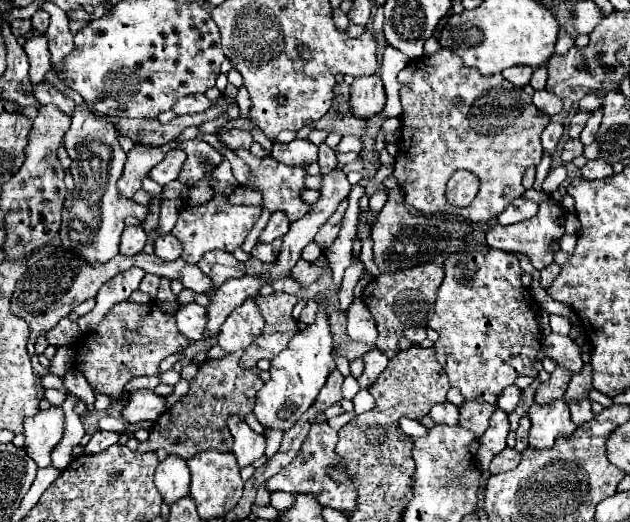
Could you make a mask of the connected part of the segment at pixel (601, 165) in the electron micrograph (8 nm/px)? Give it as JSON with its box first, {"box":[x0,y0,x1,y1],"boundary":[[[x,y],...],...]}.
{"box":[582,160,612,180],"boundary":[[[590,160],[590,162],[582,168],[582,176],[584,176],[586,180],[606,178],[606,176],[612,176],[612,166],[606,164],[604,160]]]}

